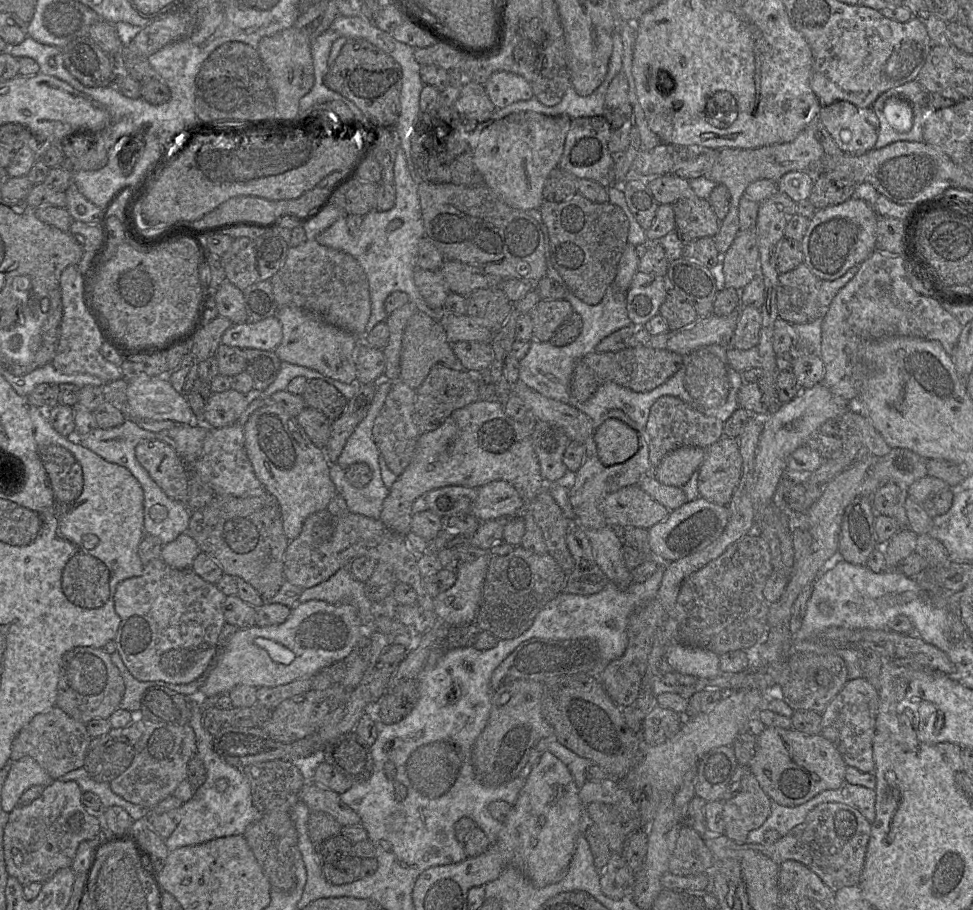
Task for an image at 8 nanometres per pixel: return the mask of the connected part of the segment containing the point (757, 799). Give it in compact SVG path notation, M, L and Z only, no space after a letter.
M749 771L741 781L738 794L723 802L724 835L738 844L747 843L748 833L761 827L769 817L771 802Z

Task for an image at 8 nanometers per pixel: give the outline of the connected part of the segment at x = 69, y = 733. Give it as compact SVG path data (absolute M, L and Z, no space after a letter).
M54 706L37 714L12 742L10 761L18 761L25 756L33 758L53 780L84 767L84 761L92 737L88 734L86 724L79 722Z

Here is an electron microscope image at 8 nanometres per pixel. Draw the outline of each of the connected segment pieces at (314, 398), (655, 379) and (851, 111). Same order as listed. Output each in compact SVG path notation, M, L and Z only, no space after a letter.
M320 379L307 380L301 396L307 407L318 410L331 421L341 416L348 403L337 388Z
M631 347L606 353L592 352L578 361L570 384L572 404L590 399L606 382L614 382L634 392L649 392L662 385L682 366L683 356L664 349Z
M838 101L822 106L817 117L844 154L860 155L875 147L878 130L852 103Z

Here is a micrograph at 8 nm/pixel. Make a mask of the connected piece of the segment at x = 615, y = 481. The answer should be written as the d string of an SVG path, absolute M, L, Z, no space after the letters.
M613 409L612 413L601 418L598 425L610 418L619 419L636 432L639 439L639 448L627 461L612 466L605 466L598 458L598 451L596 451L593 440L584 442L585 452L583 463L575 474L568 471L566 486L569 489L569 501L574 512L574 520L585 531L597 530L609 525L602 512L603 500L608 494L626 486L638 485L640 480L652 471L645 427L638 425L620 409Z

